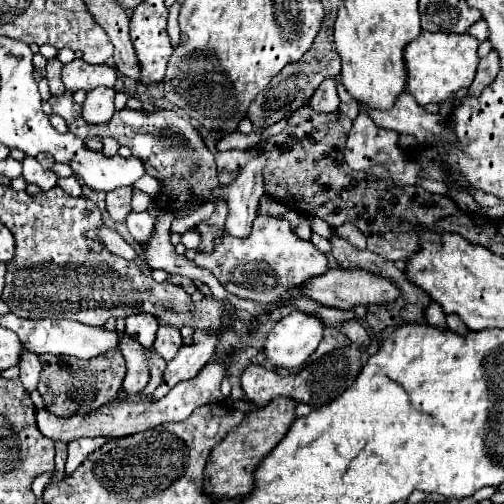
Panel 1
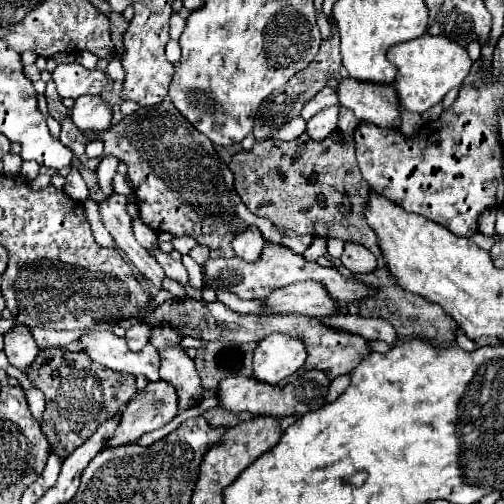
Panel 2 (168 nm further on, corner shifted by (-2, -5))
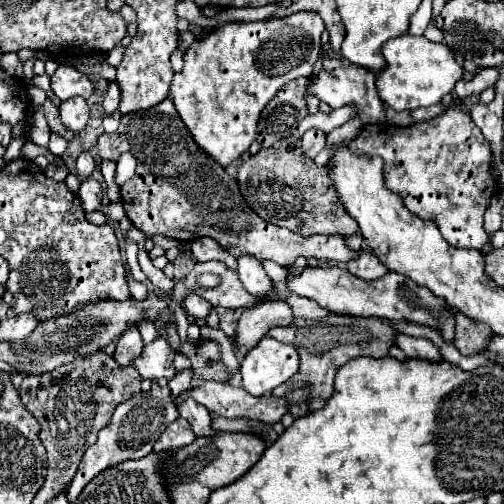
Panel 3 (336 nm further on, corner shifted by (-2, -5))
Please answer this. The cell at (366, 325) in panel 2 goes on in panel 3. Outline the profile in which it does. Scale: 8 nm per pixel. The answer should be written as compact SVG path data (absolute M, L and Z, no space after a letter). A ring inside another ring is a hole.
M399 334L397 346L407 354L407 358L419 358L419 360L429 360L429 362L443 360L439 348L431 340L425 340L425 338L411 338L411 336Z

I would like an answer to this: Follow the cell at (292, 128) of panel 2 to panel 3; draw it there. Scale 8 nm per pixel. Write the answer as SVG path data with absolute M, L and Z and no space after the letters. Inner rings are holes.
M343 106L343 108L339 108L339 110L333 110L331 114L317 112L317 114L313 114L313 116L305 116L305 118L299 122L299 134L305 134L305 132L311 130L311 128L329 134L331 130L339 128L341 124L345 124L345 122L351 120L351 118L355 118L355 106Z

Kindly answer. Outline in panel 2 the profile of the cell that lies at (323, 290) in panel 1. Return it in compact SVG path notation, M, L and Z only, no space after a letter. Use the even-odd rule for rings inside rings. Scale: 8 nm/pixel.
M297 282L275 290L265 300L267 314L301 314L323 318L337 312L337 302L319 286L319 282Z

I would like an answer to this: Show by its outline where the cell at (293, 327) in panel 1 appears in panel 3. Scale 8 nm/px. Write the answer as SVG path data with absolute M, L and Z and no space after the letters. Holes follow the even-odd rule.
M265 336L253 350L249 350L241 362L243 388L251 396L269 396L273 388L287 382L299 370L299 356L291 344L281 344L271 336Z

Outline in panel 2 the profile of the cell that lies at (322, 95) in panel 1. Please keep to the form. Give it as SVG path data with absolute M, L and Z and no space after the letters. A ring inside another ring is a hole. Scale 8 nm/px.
M327 106L321 112L317 112L309 122L307 122L307 132L313 140L323 140L327 138L335 128L337 128L337 106Z

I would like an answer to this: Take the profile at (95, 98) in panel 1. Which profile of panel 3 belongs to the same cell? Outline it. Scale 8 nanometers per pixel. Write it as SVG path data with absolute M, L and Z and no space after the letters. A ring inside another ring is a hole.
M69 98L67 102L59 104L59 116L69 130L81 132L89 120L89 106L85 98Z

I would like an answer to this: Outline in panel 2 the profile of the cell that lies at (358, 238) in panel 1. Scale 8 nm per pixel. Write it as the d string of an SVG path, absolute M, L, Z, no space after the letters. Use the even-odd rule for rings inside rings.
M345 242L341 264L351 272L371 272L377 266L377 258L361 244Z

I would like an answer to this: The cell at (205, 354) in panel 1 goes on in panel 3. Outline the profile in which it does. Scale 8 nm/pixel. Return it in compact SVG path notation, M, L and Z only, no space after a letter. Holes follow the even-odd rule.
M153 382L149 392L139 392L133 398L129 398L127 402L119 404L115 408L115 414L109 422L107 428L103 428L99 432L99 438L93 446L87 448L87 452L83 454L83 460L79 464L79 470L73 478L73 482L67 488L67 500L75 502L77 496L81 494L81 490L103 470L107 470L109 466L121 464L125 460L139 460L147 454L153 452L153 444L157 442L157 438L163 434L163 430L175 422L179 418L179 412L175 408L175 402L171 398L169 386L159 386L157 382Z

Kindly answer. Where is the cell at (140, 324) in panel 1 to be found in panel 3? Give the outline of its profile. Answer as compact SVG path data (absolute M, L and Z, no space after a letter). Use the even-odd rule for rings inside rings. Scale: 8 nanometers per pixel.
M129 328L119 340L117 340L117 346L115 346L115 362L125 368L125 366L131 366L133 358L139 356L143 350L143 342L141 342L141 334L137 328Z

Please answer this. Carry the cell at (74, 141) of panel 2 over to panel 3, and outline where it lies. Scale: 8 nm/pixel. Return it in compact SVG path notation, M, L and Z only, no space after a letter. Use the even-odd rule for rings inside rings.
M169 98L149 110L139 110L139 112L121 116L117 132L99 136L97 150L99 150L101 158L113 160L113 162L119 160L119 152L131 152L135 156L135 160L137 160L135 176L131 180L127 180L127 194L121 194L121 198L123 198L123 208L125 208L129 220L133 222L135 228L143 230L145 234L161 234L161 236L169 236L169 238L175 238L181 242L209 236L209 238L215 238L233 256L251 254L259 260L273 260L281 266L291 266L295 262L295 258L299 258L299 256L305 256L305 258L315 256L319 260L337 260L337 262L347 264L351 258L357 258L361 254L361 250L351 250L345 244L345 236L341 236L341 234L301 236L301 234L295 234L287 228L279 228L279 226L269 224L263 218L259 218L247 206L243 196L239 192L231 190L231 184L237 184L237 182L195 144L195 140L187 132L185 124L181 122L181 118Z

